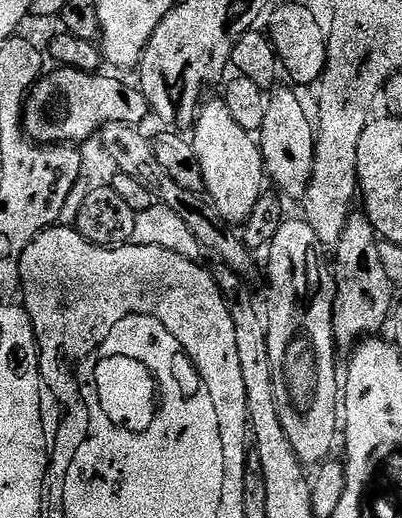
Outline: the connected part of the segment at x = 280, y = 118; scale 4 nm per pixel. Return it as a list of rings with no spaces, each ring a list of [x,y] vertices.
[[[274,89],[268,95],[267,116],[263,116],[263,124],[259,131],[261,155],[265,161],[265,173],[268,181],[278,186],[286,199],[304,199],[309,182],[313,179],[313,147],[315,145],[315,126],[311,114],[305,111],[303,103],[297,99],[298,91]]]

